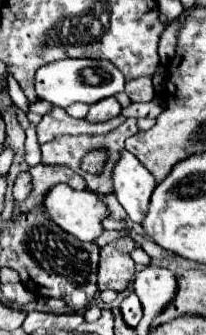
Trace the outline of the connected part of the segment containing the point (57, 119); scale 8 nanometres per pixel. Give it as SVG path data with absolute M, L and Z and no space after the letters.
M53 106L45 116L42 117L36 126L39 144L49 142L59 136L59 134L105 134L113 128L117 128L125 118L117 116L113 120L107 122L99 122L99 124L89 124L85 120L75 120L67 114L65 108Z

